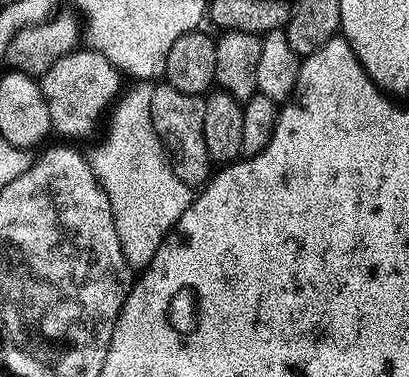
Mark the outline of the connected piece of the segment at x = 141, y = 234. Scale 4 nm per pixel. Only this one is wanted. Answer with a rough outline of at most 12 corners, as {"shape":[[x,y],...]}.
{"shape":[[115,104],[94,156],[128,264],[143,271],[194,200],[150,119]]}

